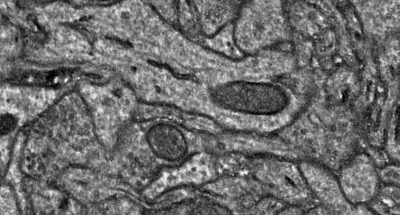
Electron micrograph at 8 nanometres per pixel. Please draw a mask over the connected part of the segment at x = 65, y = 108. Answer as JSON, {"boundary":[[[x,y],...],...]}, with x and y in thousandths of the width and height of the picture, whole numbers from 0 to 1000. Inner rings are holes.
{"boundary":[[[180,423],[70,591],[70,642],[55,712],[50,786],[63,819],[135,860],[155,795],[175,772],[213,777],[225,730],[253,688],[213,470],[193,423]]]}

